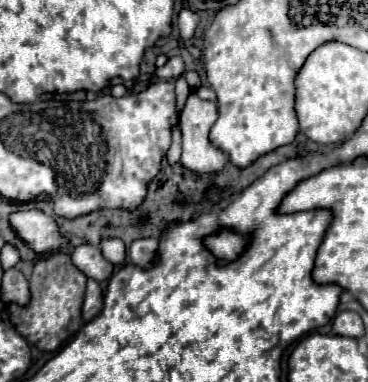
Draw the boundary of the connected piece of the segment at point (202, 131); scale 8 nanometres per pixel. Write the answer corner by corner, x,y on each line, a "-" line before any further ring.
192,91
186,99
186,105
180,113
180,131
182,131
182,159
180,163
198,173
220,171
228,157
222,149
210,143
208,135
212,125
218,119
218,105
204,101

